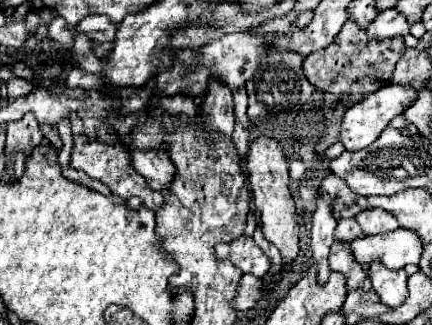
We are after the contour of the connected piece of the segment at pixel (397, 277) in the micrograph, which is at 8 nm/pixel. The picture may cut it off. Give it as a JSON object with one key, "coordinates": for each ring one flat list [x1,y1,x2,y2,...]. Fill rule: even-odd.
{"coordinates":[[372,262,368,276,372,280,372,288,378,292,378,296,382,298,382,302,390,308,396,308,404,302,404,298,408,296,408,288,406,288,406,272,400,270,388,270,382,262]]}

